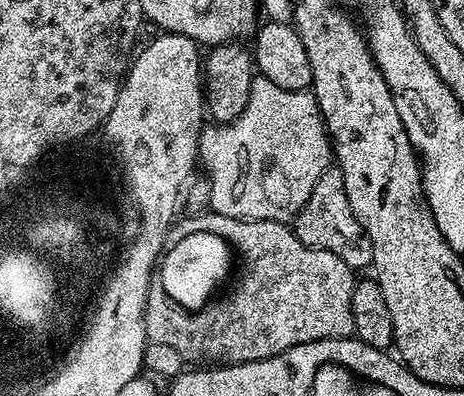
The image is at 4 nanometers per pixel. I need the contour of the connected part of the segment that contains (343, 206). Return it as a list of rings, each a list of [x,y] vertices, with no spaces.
[[[329,167],[322,171],[318,183],[314,183],[310,199],[294,218],[294,232],[306,247],[330,251],[330,255],[338,255],[338,259],[342,259],[342,263],[354,271],[367,270],[371,266],[372,244],[362,231],[358,219],[354,219],[354,211],[350,211],[350,199],[346,199],[346,183],[342,183],[340,169]]]

